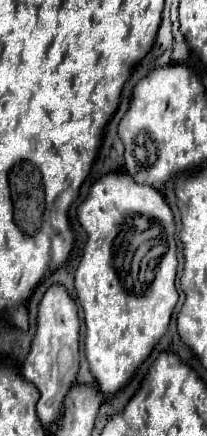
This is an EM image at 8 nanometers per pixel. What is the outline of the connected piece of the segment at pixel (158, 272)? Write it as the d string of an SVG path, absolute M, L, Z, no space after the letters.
M112 172L92 184L88 198L78 208L78 220L88 232L88 242L74 274L78 300L84 308L86 322L84 350L100 390L104 394L116 394L130 382L136 368L148 358L152 348L164 336L178 302L174 216L160 190L148 188L148 184L136 184L126 172Z

